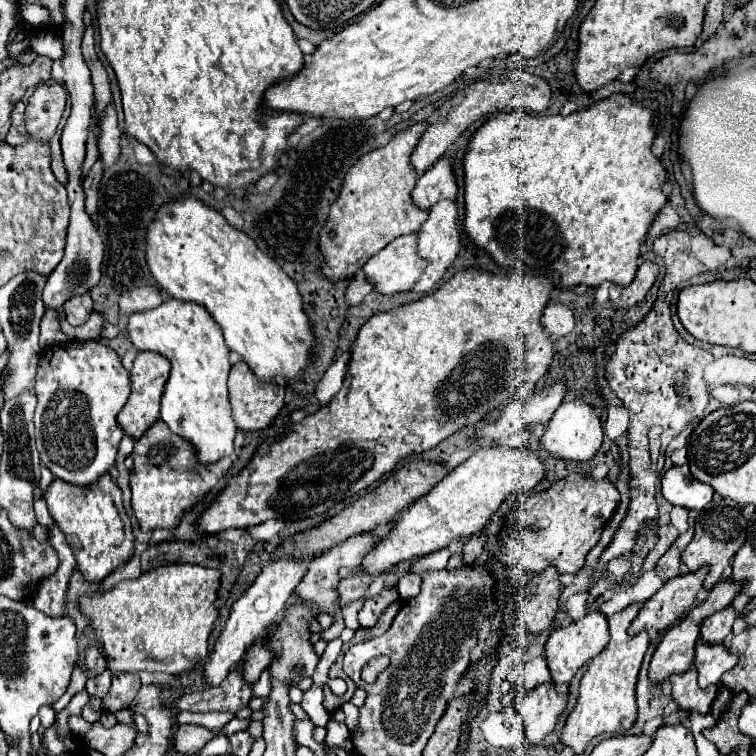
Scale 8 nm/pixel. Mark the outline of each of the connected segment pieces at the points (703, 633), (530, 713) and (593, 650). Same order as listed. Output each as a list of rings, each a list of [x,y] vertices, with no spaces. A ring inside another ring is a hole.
[[[732,606],[720,610],[720,612],[714,612],[712,616],[708,616],[704,620],[704,624],[700,626],[700,638],[704,642],[710,642],[710,644],[720,644],[724,642],[724,638],[732,632],[732,624],[734,624],[734,618],[736,618],[736,612]]]
[[[544,682],[532,690],[526,690],[520,700],[516,700],[516,708],[524,718],[526,736],[530,744],[540,744],[546,734],[550,734],[556,726],[558,716],[564,712],[568,704],[568,692],[562,686]]]
[[[596,610],[588,612],[578,622],[570,622],[568,626],[554,630],[546,642],[546,662],[550,668],[552,680],[556,684],[568,684],[574,678],[578,668],[582,668],[588,660],[592,660],[598,652],[602,652],[602,648],[608,644],[608,638],[610,638],[610,634],[608,634],[606,618],[604,618],[604,614],[600,614]]]

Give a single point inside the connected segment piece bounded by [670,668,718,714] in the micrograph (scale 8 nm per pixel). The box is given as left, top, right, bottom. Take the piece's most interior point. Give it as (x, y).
(685, 691)

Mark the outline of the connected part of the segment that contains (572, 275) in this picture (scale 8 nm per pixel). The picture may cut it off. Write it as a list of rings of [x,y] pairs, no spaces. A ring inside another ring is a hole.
[[[612,94],[588,110],[582,112],[572,112],[568,116],[530,116],[524,112],[500,112],[490,116],[470,138],[466,154],[462,158],[462,168],[464,168],[464,232],[468,240],[472,240],[480,250],[488,252],[492,260],[502,266],[502,268],[520,268],[524,264],[540,262],[548,264],[548,268],[556,270],[560,274],[560,286],[562,288],[574,288],[578,284],[584,286],[600,286],[602,282],[610,280],[612,284],[618,286],[628,286],[638,268],[638,256],[640,256],[640,240],[646,236],[650,224],[654,222],[658,210],[666,204],[666,196],[662,192],[662,184],[666,180],[666,170],[660,166],[658,158],[652,154],[650,146],[654,140],[654,126],[652,126],[652,110],[644,102],[636,102],[630,96],[624,94]]]

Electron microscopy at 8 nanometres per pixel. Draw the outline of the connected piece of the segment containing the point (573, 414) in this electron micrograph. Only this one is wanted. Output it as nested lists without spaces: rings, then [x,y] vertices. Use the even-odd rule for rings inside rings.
[[[570,400],[570,402],[560,404],[560,408],[550,418],[546,432],[540,438],[540,448],[560,460],[584,462],[584,460],[590,460],[598,452],[598,448],[602,446],[602,436],[604,436],[602,422],[596,410],[592,410],[584,400]]]

